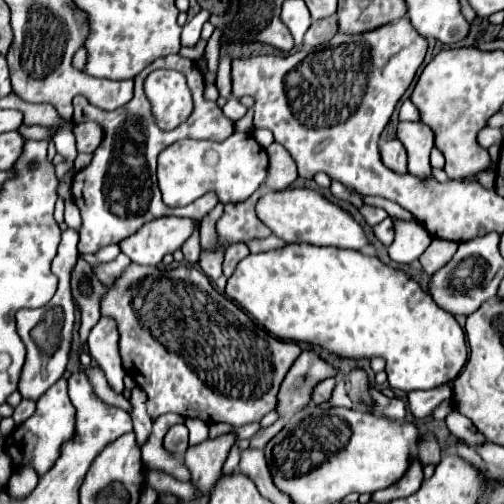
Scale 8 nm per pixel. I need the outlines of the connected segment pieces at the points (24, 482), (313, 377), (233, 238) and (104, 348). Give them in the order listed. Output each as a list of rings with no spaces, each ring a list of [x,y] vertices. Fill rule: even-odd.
[[[24,465],[24,467],[14,469],[14,473],[12,473],[12,477],[10,477],[6,487],[10,487],[14,491],[12,497],[24,497],[24,495],[32,493],[36,483],[38,483],[36,469],[32,465]]]
[[[302,351],[296,363],[290,367],[278,395],[278,413],[280,417],[292,415],[304,405],[310,403],[310,393],[312,387],[326,377],[334,377],[336,371],[322,361],[316,353],[312,351]]]
[[[264,183],[252,195],[252,199],[246,199],[244,203],[238,203],[238,205],[226,205],[224,215],[216,223],[216,231],[218,231],[220,239],[224,239],[228,243],[238,243],[238,241],[248,241],[252,237],[268,237],[270,229],[254,213],[258,199],[268,191],[270,189]]]
[[[102,315],[100,321],[92,327],[90,337],[88,337],[88,349],[92,359],[100,365],[100,369],[106,373],[108,385],[122,395],[124,393],[124,367],[120,363],[120,353],[118,353],[118,325],[112,317]]]

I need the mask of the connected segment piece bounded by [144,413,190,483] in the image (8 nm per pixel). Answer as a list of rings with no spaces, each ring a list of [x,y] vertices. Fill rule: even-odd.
[[[168,413],[168,415],[162,415],[156,419],[152,433],[144,445],[144,459],[150,461],[150,465],[156,465],[158,471],[164,471],[164,473],[188,483],[190,471],[188,471],[184,459],[172,455],[170,451],[166,451],[162,447],[162,439],[164,439],[166,431],[170,429],[170,425],[176,425],[176,423],[184,423],[184,417],[176,415],[176,413]]]

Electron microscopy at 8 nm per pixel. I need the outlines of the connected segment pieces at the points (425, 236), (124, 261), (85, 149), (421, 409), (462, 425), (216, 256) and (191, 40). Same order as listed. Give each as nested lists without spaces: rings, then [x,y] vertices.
[[[396,221],[396,239],[388,247],[390,259],[396,263],[412,263],[426,251],[432,239],[434,237],[424,229],[424,225],[416,221]]]
[[[120,253],[112,263],[102,263],[98,267],[94,267],[94,273],[104,285],[112,287],[116,283],[116,279],[126,271],[128,265],[130,265],[130,259],[124,253]]]
[[[92,121],[74,125],[74,135],[76,135],[76,143],[78,143],[78,153],[94,153],[94,149],[102,141],[100,125],[96,125]]]
[[[444,383],[432,391],[412,391],[408,393],[408,405],[414,417],[430,417],[432,411],[446,399],[452,399],[452,385]]]
[[[452,409],[452,411],[446,415],[444,421],[446,421],[448,429],[450,429],[458,439],[462,439],[462,441],[468,443],[468,445],[478,445],[478,443],[484,443],[484,441],[486,441],[484,435],[480,435],[480,431],[476,431],[474,423],[472,423],[468,417],[460,415],[456,409]]]
[[[202,253],[198,265],[210,279],[216,281],[222,275],[222,253]]]
[[[200,11],[182,27],[182,47],[194,47],[200,41],[202,25],[208,21],[208,11]]]

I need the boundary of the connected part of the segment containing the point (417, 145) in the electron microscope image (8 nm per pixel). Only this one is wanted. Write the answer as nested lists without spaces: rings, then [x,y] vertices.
[[[402,121],[398,125],[398,139],[404,145],[406,153],[408,153],[408,173],[428,181],[432,179],[432,167],[430,167],[430,151],[434,147],[434,139],[432,139],[432,131],[428,131],[428,127],[424,127],[422,123],[414,123],[414,121]]]

